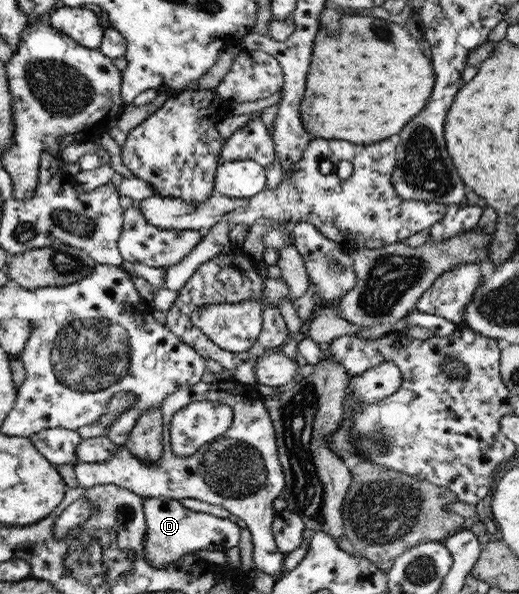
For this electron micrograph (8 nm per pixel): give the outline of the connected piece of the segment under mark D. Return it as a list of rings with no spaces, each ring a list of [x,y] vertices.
[[[178,499],[143,501],[143,509],[147,518],[147,538],[145,555],[151,566],[163,568],[179,560],[188,552],[206,549],[210,551],[232,550],[232,546],[240,546],[240,538],[244,538],[245,524],[242,521],[232,521],[231,518],[220,518],[216,514],[186,510]]]

